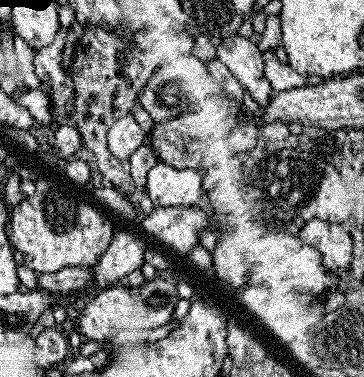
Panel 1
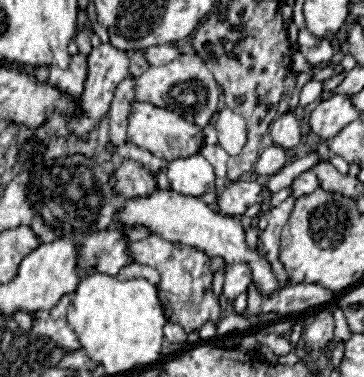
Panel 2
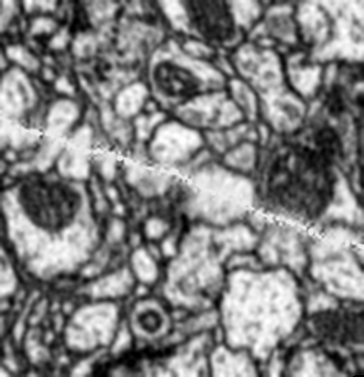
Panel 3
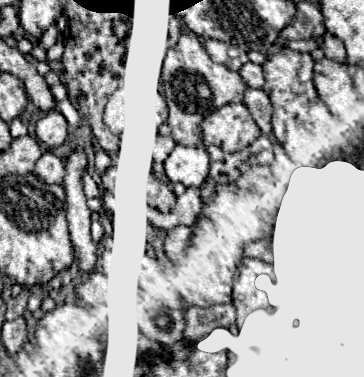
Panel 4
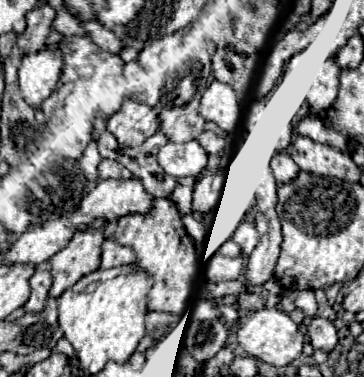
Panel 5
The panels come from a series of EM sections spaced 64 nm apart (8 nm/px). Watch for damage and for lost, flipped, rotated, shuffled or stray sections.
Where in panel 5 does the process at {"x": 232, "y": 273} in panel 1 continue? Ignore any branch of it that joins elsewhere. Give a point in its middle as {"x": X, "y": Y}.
{"x": 71, "y": 265}

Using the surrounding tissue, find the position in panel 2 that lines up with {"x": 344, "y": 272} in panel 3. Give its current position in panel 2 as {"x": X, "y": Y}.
{"x": 26, "y": 284}

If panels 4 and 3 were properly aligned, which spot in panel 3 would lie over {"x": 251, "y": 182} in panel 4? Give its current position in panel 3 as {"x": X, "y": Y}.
{"x": 240, "y": 160}

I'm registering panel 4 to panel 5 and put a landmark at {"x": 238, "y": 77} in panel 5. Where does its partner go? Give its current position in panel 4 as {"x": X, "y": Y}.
{"x": 107, "y": 79}

